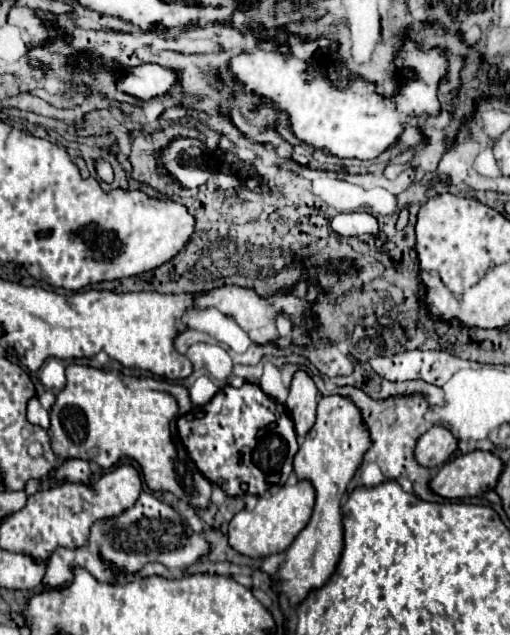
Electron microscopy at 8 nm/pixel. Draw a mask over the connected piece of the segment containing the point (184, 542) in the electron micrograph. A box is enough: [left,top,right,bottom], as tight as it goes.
[43,492,211,588]

